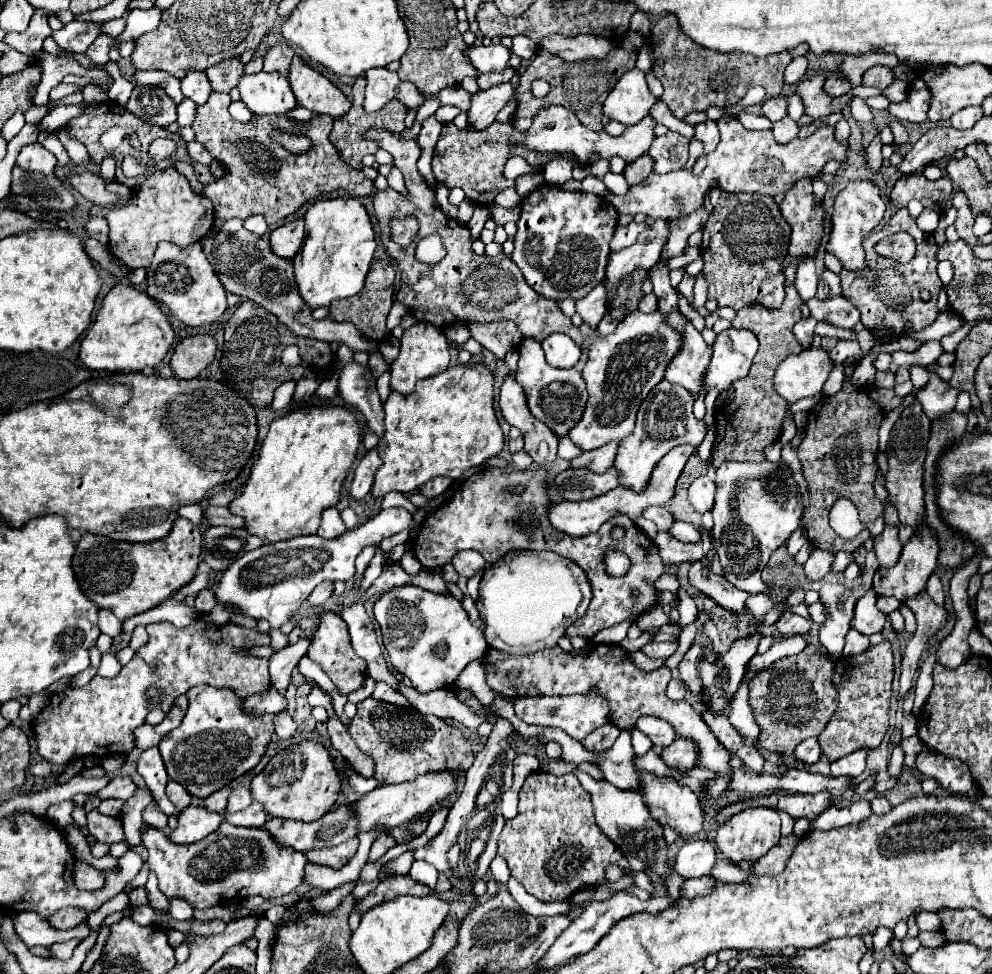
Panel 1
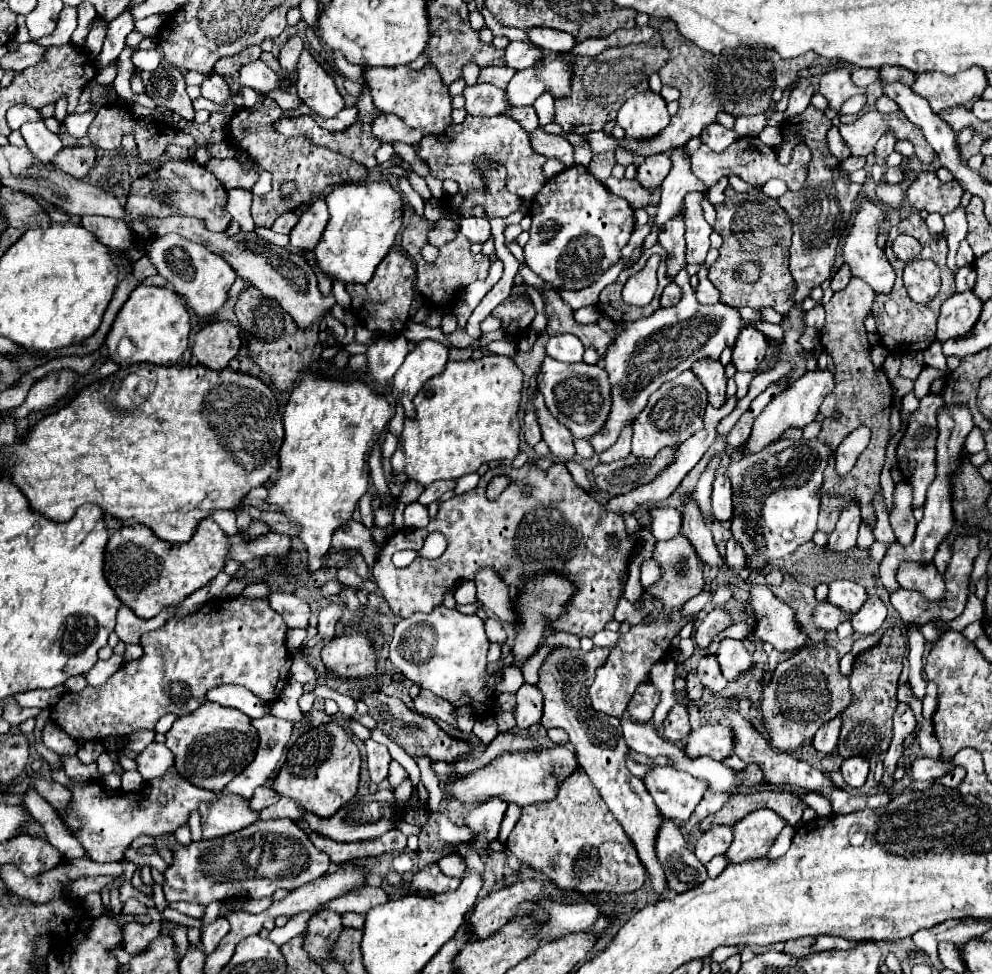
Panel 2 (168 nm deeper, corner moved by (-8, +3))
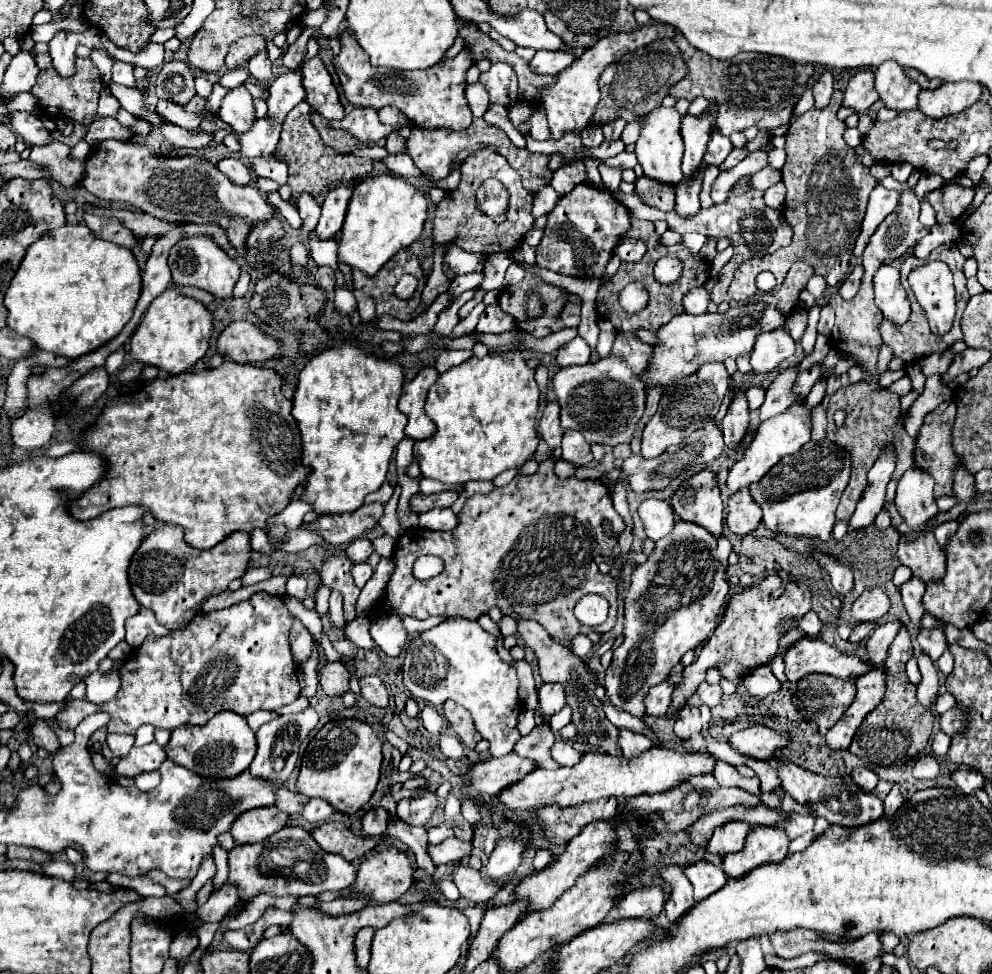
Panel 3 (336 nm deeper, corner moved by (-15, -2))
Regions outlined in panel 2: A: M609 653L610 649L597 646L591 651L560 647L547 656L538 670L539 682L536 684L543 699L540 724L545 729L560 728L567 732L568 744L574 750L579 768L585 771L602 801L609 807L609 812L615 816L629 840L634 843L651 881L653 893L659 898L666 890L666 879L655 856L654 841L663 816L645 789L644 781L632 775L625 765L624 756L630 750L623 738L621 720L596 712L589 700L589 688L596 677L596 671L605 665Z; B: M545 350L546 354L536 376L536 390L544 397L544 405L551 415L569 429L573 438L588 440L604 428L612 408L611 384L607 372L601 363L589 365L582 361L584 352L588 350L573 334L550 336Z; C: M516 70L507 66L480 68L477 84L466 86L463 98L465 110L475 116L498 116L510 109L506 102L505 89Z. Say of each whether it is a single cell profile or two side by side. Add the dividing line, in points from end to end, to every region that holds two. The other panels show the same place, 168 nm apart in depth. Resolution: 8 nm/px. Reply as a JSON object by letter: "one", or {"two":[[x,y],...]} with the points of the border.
{"A":"one","B":{"two":[[545,354],[564,362],[577,362],[581,360]]},"C":{"two":[[478,82],[487,82],[504,90]]}}

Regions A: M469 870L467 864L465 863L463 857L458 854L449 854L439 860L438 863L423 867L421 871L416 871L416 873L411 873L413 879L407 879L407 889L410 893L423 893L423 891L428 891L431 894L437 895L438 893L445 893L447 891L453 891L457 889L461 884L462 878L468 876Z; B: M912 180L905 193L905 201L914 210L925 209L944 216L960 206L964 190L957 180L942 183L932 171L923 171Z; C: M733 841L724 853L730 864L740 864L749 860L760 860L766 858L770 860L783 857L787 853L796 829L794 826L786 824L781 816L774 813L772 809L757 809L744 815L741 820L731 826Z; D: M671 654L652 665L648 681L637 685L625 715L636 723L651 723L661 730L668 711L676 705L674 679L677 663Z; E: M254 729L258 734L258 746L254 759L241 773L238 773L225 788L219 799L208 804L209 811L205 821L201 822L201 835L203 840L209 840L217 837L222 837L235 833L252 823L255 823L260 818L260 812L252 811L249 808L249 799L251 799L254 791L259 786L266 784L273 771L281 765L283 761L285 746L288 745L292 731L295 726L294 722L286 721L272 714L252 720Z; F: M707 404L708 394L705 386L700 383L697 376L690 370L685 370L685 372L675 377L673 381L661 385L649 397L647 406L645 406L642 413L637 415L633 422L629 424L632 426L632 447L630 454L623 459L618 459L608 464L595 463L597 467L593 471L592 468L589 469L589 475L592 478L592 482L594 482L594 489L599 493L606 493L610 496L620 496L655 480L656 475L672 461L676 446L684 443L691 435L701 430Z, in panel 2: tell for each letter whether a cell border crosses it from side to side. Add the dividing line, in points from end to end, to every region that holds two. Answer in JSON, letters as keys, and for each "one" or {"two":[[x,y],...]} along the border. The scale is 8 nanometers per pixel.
{"A":{"two":[[438,863],[437,865],[444,874],[461,879]]},"B":"one","C":{"two":[[786,824],[766,852],[766,857]]},"D":{"two":[[649,679],[660,691],[660,700],[652,712],[651,722]]},"E":{"two":[[222,793],[232,793],[248,799]]},"F":{"two":[[675,446],[662,448],[648,459],[629,454]]}}

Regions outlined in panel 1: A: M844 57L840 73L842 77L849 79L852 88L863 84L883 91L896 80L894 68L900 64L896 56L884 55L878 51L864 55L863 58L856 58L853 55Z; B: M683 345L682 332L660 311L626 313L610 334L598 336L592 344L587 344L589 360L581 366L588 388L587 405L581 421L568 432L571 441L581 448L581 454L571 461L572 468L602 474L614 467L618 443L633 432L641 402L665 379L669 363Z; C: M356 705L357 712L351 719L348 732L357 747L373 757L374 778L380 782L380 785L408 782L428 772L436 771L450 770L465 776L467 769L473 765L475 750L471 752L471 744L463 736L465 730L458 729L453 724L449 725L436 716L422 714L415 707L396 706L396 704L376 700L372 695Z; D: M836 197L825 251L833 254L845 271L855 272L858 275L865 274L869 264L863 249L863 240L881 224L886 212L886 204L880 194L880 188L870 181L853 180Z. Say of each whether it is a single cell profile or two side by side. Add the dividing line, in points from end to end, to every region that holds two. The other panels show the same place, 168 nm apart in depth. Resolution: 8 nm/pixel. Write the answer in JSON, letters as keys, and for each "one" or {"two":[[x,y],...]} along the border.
{"A":{"two":[[893,69],[885,64],[872,65],[862,75],[862,83]]},"B":{"two":[[617,443],[613,439],[599,447],[581,451]]},"C":"one","D":"one"}

